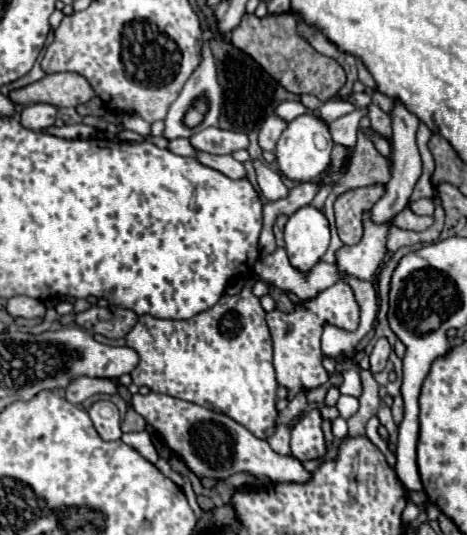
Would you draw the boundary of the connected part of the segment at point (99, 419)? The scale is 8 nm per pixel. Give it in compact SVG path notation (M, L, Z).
M97 401L89 409L89 417L103 441L121 439L121 417L111 401Z

